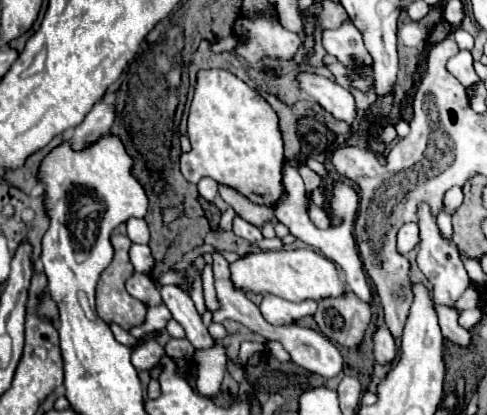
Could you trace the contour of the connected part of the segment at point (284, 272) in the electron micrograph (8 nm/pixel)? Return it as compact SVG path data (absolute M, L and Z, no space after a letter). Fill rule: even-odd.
M310 248L280 250L280 252L250 252L244 258L230 264L230 272L234 284L244 292L248 290L258 294L270 292L290 302L302 302L302 300L318 302L322 298L342 296L346 292L346 284L340 278L336 264Z

